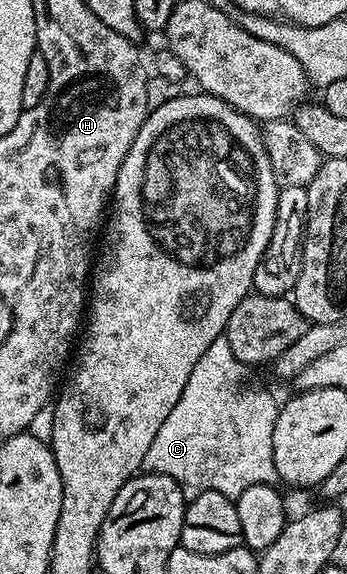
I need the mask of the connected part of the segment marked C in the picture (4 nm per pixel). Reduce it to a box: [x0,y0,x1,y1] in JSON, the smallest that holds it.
[144,338,280,499]

